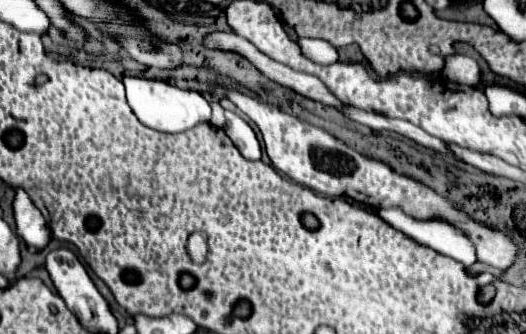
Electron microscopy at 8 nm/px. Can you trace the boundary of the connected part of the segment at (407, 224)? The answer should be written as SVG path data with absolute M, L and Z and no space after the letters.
M388 207L378 211L384 221L388 221L394 229L402 231L404 235L412 237L414 241L448 255L464 265L476 263L476 249L470 237L456 225L448 223L446 219L414 219L406 215L400 207Z

